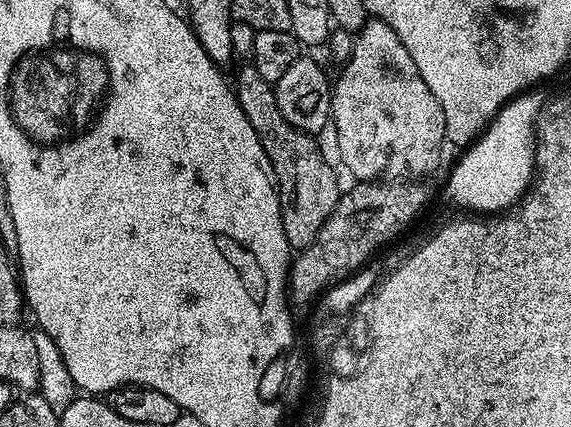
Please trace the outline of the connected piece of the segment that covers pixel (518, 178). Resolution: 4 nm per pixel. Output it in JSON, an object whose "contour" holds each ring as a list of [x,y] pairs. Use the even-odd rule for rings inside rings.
{"contour":[[[538,91],[521,92],[507,101],[485,131],[465,150],[448,179],[448,195],[474,213],[498,213],[526,192],[535,172],[535,128],[546,103]]]}

